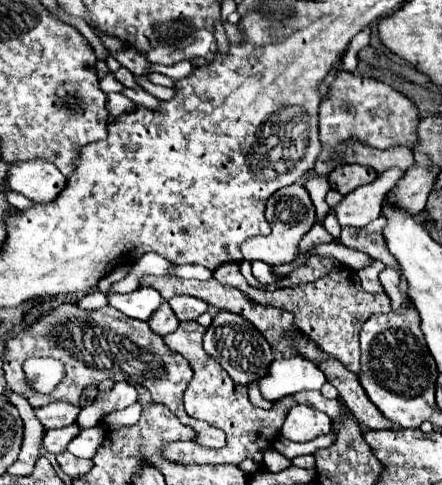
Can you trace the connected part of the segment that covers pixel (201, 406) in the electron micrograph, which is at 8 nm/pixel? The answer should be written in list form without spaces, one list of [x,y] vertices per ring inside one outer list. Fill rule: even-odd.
[[[179,322],[179,328],[167,336],[163,336],[163,342],[183,354],[189,362],[191,368],[195,372],[189,388],[185,390],[185,412],[191,418],[201,418],[213,426],[219,426],[225,434],[227,434],[227,446],[221,450],[207,450],[201,446],[193,446],[193,442],[169,442],[163,446],[161,456],[169,462],[175,464],[235,464],[239,466],[245,458],[251,458],[257,466],[261,466],[263,462],[263,450],[271,448],[277,432],[281,430],[283,418],[287,416],[287,412],[293,408],[293,404],[305,404],[311,408],[317,408],[325,414],[329,414],[329,418],[339,418],[341,416],[341,404],[337,400],[327,400],[321,396],[321,392],[317,390],[303,390],[285,398],[279,398],[273,402],[273,406],[269,410],[261,410],[257,406],[253,406],[249,402],[247,396],[247,386],[235,384],[229,374],[219,366],[219,362],[215,362],[201,346],[201,338],[203,338],[205,328],[199,326],[197,322]],[[189,446],[189,452],[187,452]]]

